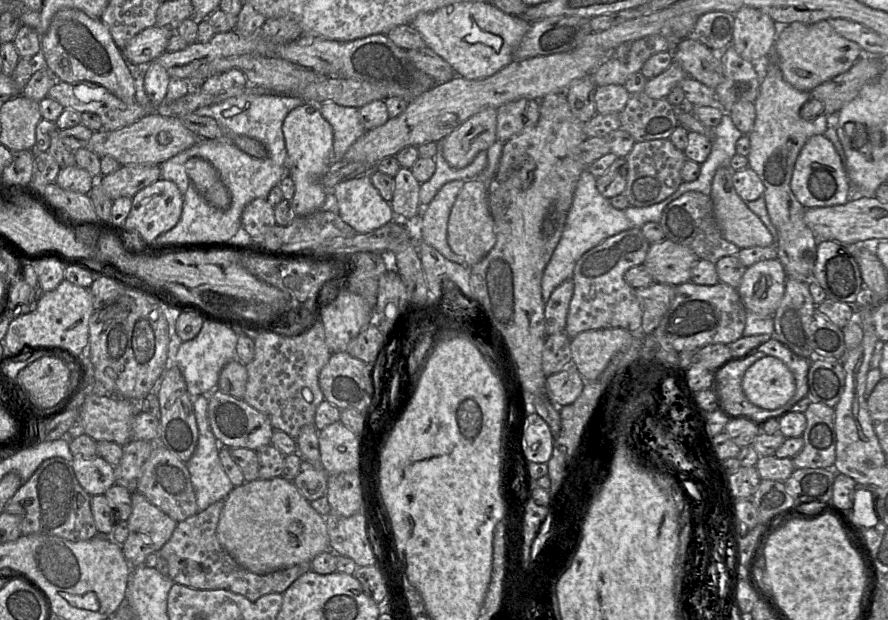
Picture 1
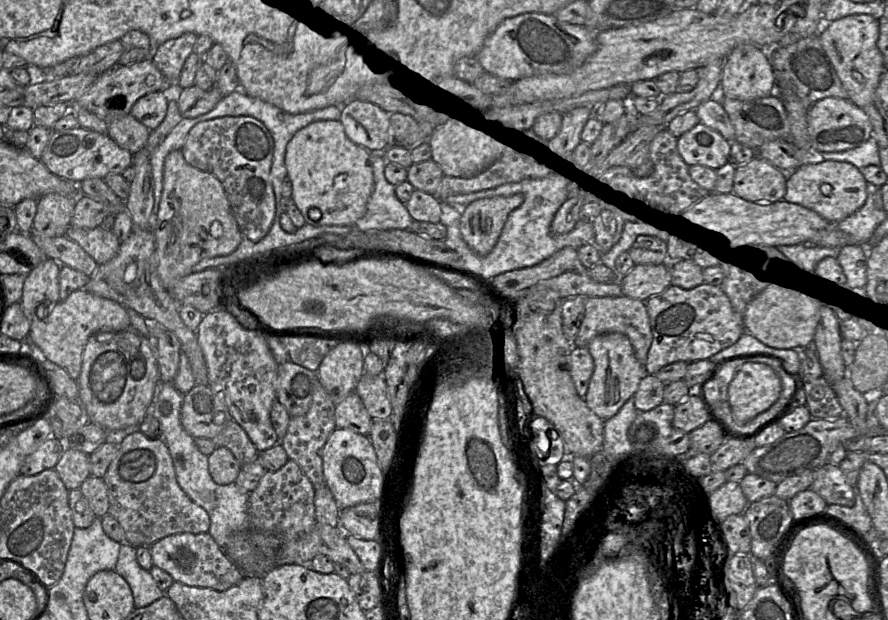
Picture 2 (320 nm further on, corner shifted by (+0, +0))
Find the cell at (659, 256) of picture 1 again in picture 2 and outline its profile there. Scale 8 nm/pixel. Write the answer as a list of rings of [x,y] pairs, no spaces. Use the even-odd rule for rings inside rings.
[[[633,265],[620,279],[622,294],[640,301],[662,293],[671,285],[671,274],[667,265]]]

